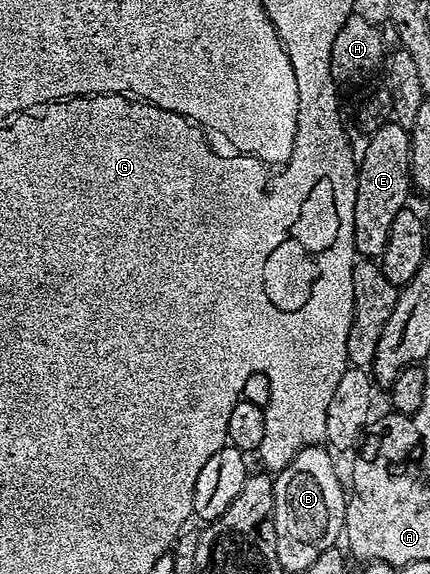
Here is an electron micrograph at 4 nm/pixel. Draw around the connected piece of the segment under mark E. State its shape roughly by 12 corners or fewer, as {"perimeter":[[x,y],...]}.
{"perimeter":[[372,129],[357,166],[353,247],[380,258],[410,203],[409,130]]}

